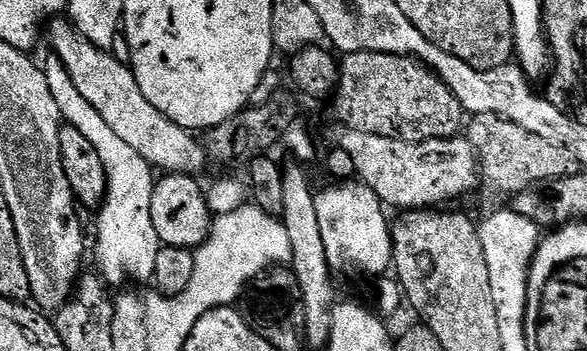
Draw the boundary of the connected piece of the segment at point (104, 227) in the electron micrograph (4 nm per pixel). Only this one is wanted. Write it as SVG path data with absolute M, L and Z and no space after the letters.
M55 58L43 65L46 82L50 82L50 94L54 94L54 102L58 102L60 118L64 124L74 126L98 150L98 158L102 158L102 166L106 166L106 182L108 193L98 209L100 217L96 220L96 264L99 275L105 285L124 284L127 280L151 281L154 274L154 258L158 258L158 250L162 247L158 238L158 230L154 230L154 218L150 218L150 202L156 189L157 177L151 164L137 154L123 138L118 138L110 126L106 126L102 114L78 94L70 74L64 64Z

